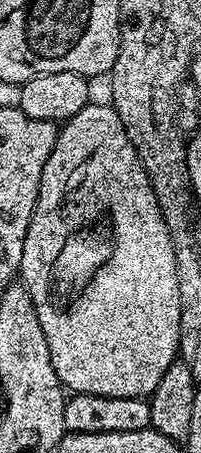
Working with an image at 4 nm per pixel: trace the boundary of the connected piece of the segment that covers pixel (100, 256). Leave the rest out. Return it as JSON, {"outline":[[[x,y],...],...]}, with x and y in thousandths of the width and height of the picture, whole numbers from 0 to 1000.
{"outline":[[[433,230],[403,245],[383,245],[383,254],[308,269],[284,316],[224,360],[224,377],[204,377],[204,413],[124,519],[90,609],[109,627],[134,631],[144,651],[164,660],[164,678],[184,678],[184,704],[204,704],[204,731],[224,731],[224,757],[244,757],[244,792],[264,801],[264,819],[284,819],[294,843],[318,854],[358,870],[438,868],[527,876],[731,881],[781,854],[781,845],[801,845],[856,801],[881,795],[891,777],[900,660],[881,660],[881,572],[841,519],[841,501],[821,501],[821,483],[781,448],[781,430],[761,430],[761,413],[741,404],[711,362],[692,358],[682,333],[582,245],[547,230],[473,230]]]}

